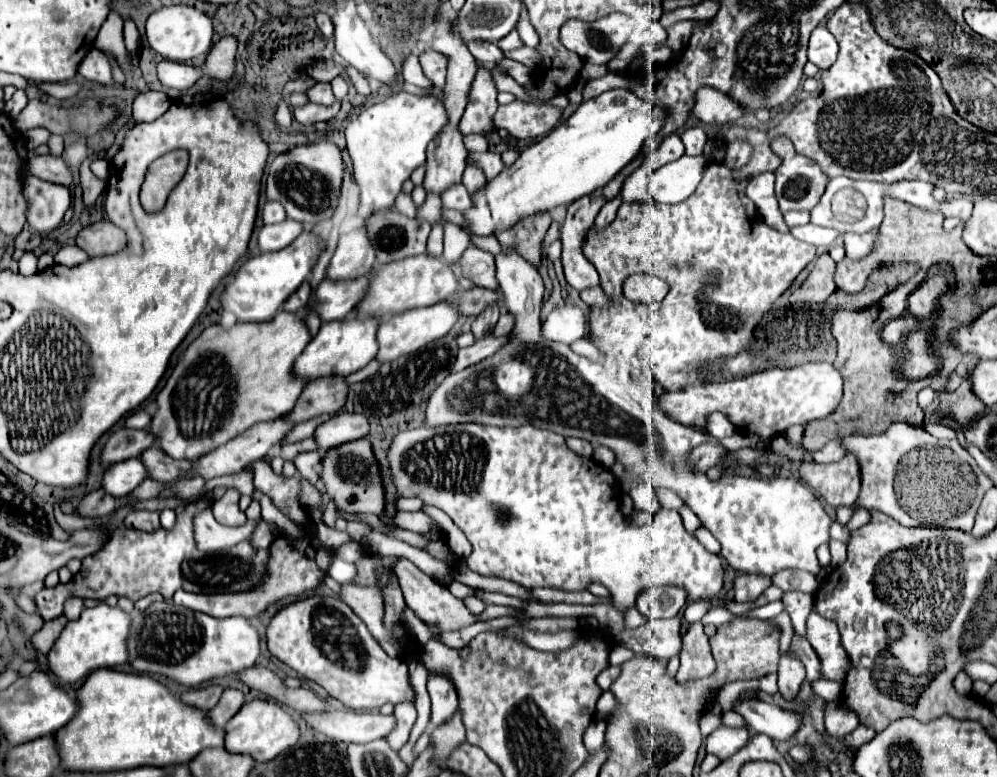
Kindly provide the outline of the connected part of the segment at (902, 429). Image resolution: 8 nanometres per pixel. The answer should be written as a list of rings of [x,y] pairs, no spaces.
[[[893,423],[885,433],[875,437],[845,437],[841,445],[845,447],[847,455],[853,455],[859,463],[861,473],[861,491],[855,501],[857,507],[865,507],[869,511],[881,511],[905,527],[949,527],[949,529],[963,529],[971,531],[975,513],[979,509],[979,487],[977,477],[971,469],[971,459],[965,453],[959,453],[957,441],[939,441],[939,445],[919,445],[915,447],[915,437],[929,437],[923,427],[911,427],[905,423]]]

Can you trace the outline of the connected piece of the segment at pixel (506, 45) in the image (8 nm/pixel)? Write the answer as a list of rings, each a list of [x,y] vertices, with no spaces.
[[[511,31],[511,33],[505,35],[497,45],[499,45],[501,49],[517,49],[517,47],[521,47],[523,43],[521,43],[521,39],[519,39],[519,33],[517,33],[517,31]]]

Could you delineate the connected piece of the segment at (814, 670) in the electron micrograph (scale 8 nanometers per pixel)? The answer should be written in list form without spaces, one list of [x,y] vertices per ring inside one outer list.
[[[793,633],[789,651],[793,651],[793,653],[803,661],[803,665],[805,665],[805,669],[807,669],[807,679],[809,679],[809,681],[821,679],[821,673],[819,673],[819,657],[817,657],[817,653],[811,649],[811,645],[807,643],[807,639],[803,639],[801,635]]]

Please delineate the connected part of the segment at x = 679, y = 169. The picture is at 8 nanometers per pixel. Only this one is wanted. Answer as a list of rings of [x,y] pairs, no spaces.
[[[683,155],[657,169],[651,179],[655,202],[677,204],[685,201],[697,189],[705,163],[705,157]]]

